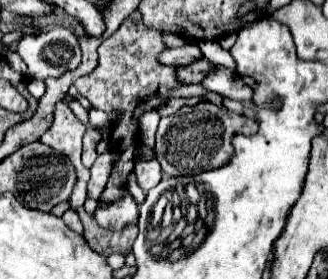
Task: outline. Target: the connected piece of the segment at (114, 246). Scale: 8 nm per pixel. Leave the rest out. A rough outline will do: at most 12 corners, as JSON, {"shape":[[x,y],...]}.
{"shape":[[79,208],[83,236],[103,256],[129,254],[137,224],[105,230]]}

